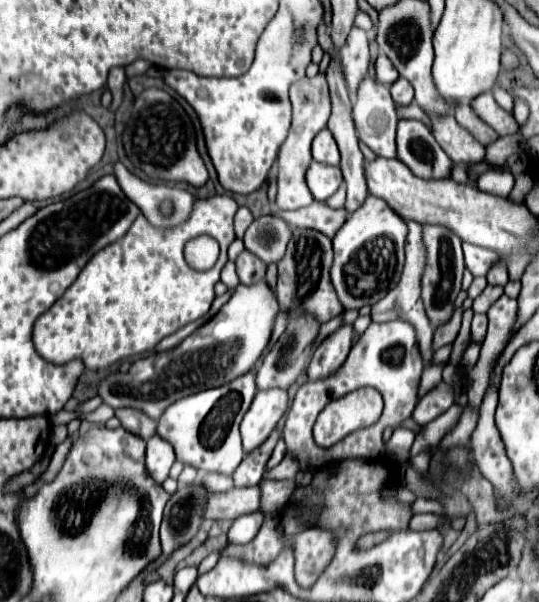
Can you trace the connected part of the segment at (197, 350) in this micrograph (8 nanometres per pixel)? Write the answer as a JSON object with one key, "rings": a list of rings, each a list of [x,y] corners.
{"rings":[[[263,281],[259,285],[237,285],[231,299],[203,327],[191,333],[181,345],[165,353],[153,353],[137,359],[127,373],[111,373],[97,383],[97,395],[103,403],[117,407],[135,407],[149,417],[159,419],[175,401],[203,389],[219,387],[257,367],[269,345],[273,321],[279,313],[273,289]]]}

